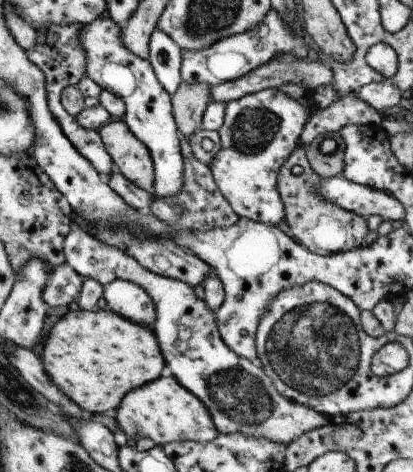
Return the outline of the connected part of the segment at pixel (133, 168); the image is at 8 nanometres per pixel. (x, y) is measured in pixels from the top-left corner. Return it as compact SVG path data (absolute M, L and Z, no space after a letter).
M113 120L97 130L105 145L107 154L112 158L115 168L135 186L153 194L154 164L149 149L129 130L125 121Z

